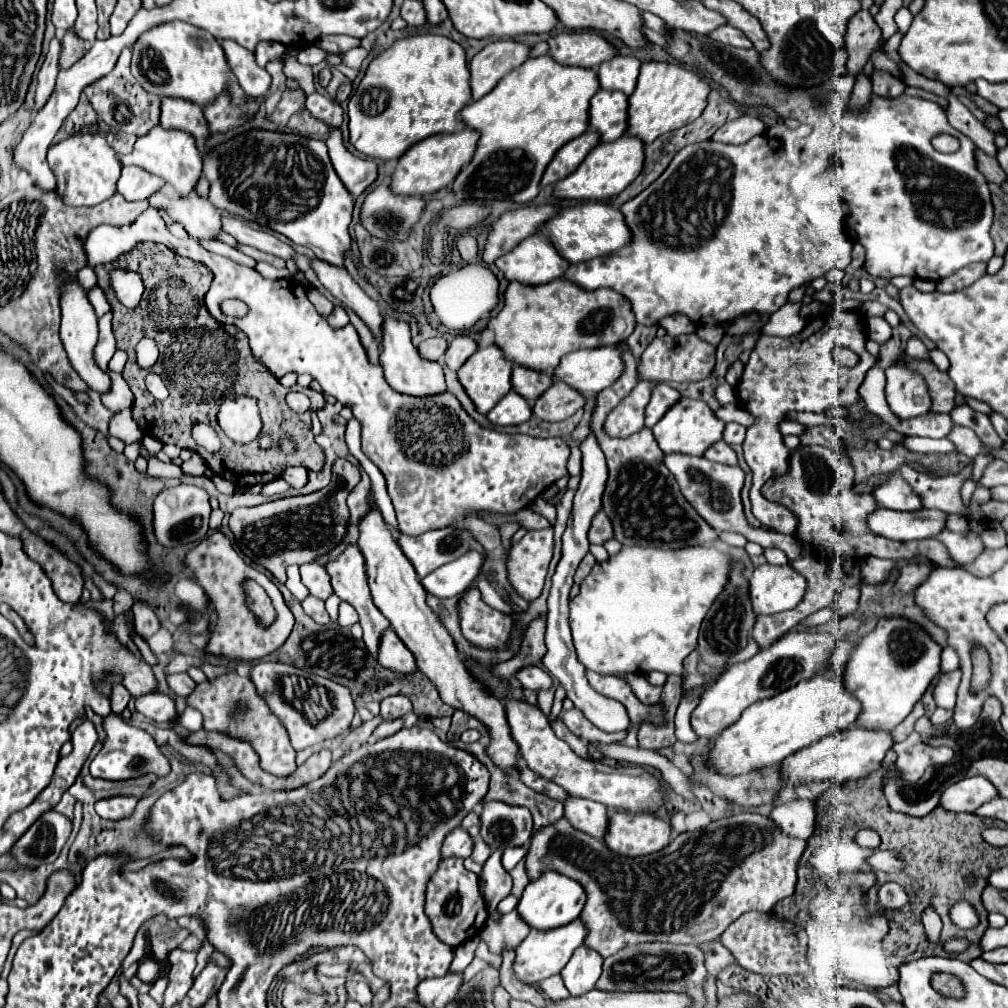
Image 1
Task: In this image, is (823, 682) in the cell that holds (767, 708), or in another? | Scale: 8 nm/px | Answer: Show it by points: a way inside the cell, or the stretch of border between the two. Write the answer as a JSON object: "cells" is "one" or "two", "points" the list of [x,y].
{"cells":"one","points":[[779,714]]}

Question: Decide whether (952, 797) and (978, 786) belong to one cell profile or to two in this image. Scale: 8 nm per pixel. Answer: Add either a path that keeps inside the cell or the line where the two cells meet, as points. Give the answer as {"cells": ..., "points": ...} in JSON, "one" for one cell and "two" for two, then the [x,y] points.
{"cells":"one","points":[[965,795]]}

